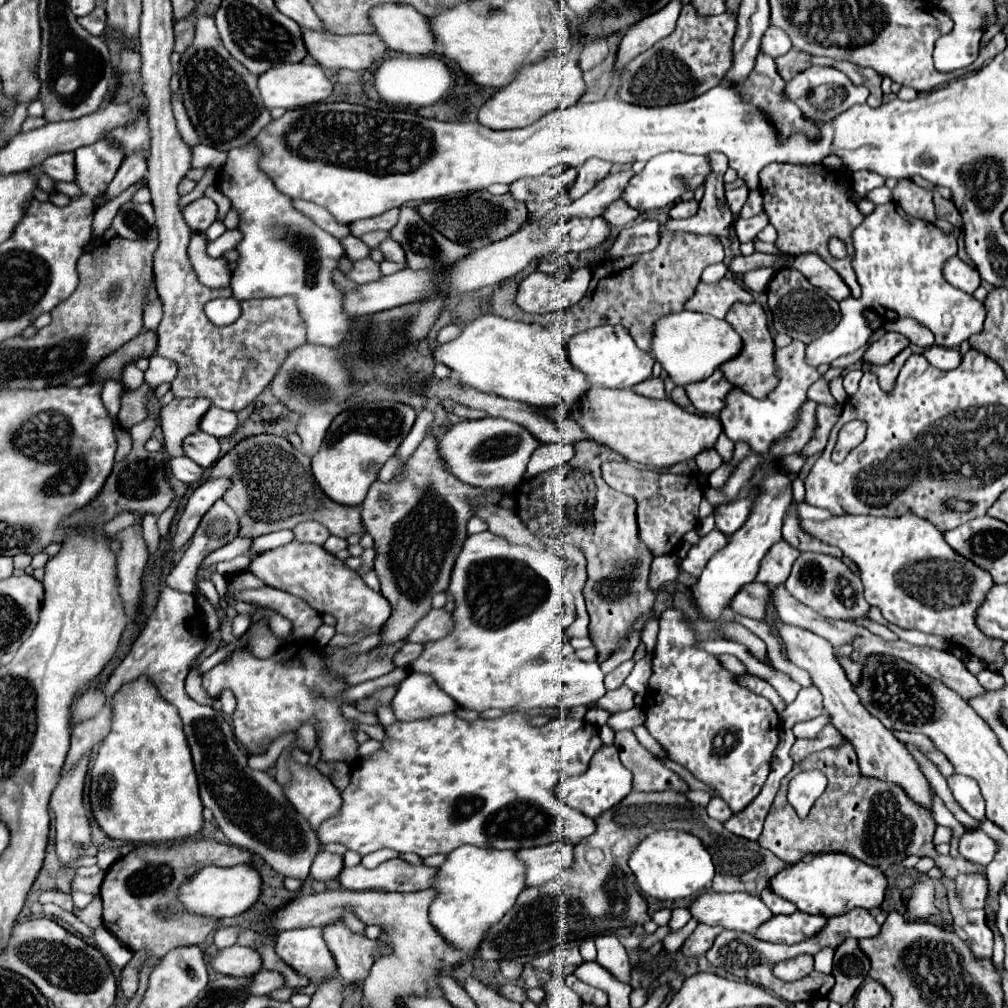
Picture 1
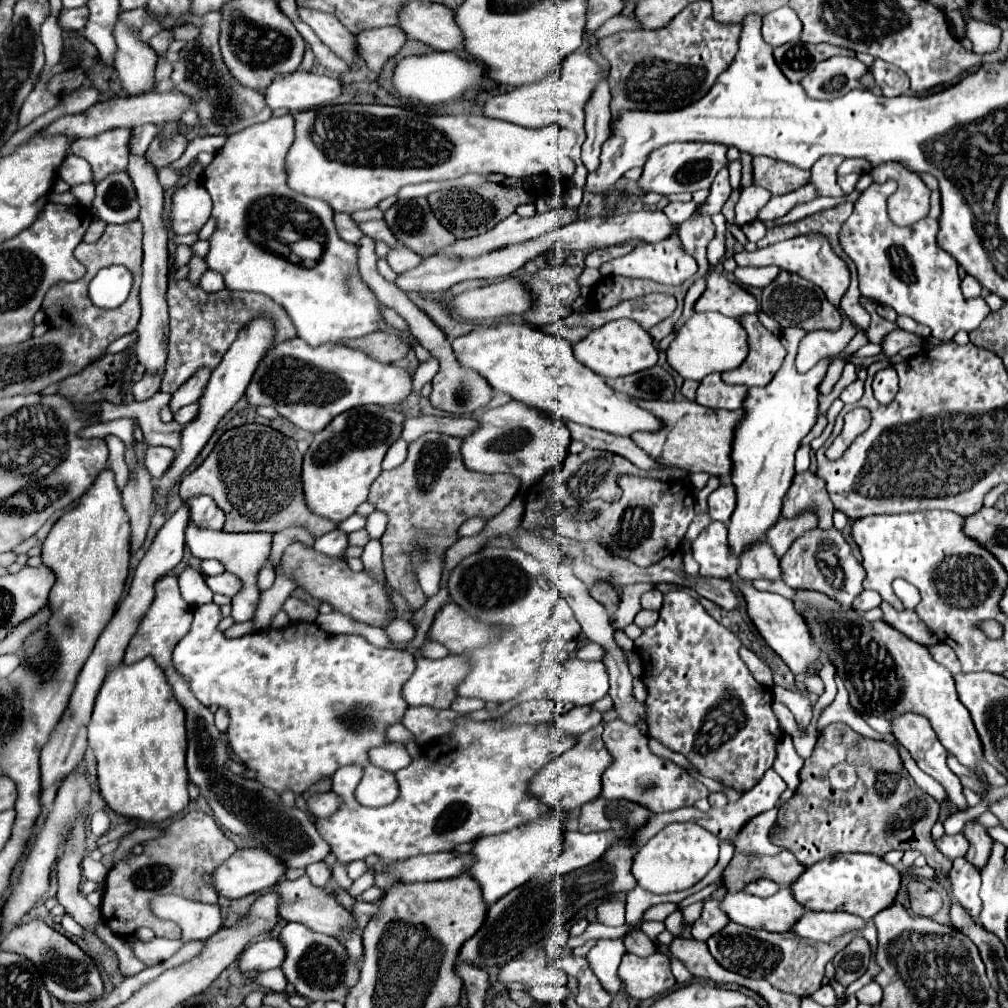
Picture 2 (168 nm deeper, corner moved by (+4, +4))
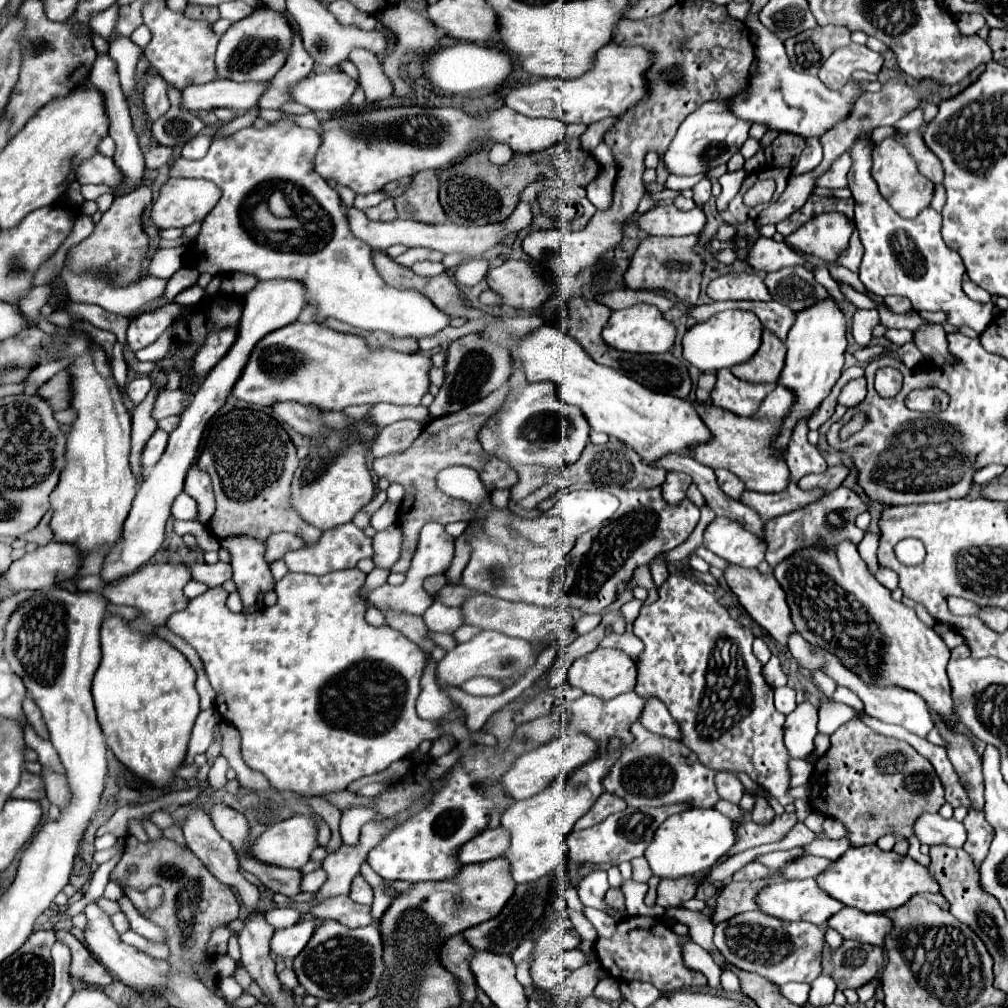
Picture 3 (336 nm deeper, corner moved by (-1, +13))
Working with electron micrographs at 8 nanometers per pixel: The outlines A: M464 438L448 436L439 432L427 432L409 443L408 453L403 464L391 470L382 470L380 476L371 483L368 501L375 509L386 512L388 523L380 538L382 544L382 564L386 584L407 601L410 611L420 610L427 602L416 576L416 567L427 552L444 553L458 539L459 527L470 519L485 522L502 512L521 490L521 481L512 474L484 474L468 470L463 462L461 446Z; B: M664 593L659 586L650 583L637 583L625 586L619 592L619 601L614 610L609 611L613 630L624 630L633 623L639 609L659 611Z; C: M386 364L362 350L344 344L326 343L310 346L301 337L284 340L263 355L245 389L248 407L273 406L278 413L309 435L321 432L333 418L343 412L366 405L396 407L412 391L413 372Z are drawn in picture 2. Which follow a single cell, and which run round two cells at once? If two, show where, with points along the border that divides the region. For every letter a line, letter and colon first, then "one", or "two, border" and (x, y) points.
A: one
B: two, border (656, 587), (645, 591), (639, 597), (639, 603), (642, 608)
C: one

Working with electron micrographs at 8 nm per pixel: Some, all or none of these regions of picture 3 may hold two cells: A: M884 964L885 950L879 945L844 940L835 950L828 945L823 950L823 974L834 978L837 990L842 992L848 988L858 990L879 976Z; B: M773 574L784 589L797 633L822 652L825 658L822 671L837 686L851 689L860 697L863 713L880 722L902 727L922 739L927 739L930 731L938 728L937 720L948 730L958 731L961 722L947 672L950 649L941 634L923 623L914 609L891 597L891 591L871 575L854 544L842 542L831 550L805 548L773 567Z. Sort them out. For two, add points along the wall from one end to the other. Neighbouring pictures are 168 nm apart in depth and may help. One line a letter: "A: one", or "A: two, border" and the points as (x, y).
A: one
B: two, border (822, 652), (833, 654), (866, 683), (913, 690), (923, 698), (937, 719)

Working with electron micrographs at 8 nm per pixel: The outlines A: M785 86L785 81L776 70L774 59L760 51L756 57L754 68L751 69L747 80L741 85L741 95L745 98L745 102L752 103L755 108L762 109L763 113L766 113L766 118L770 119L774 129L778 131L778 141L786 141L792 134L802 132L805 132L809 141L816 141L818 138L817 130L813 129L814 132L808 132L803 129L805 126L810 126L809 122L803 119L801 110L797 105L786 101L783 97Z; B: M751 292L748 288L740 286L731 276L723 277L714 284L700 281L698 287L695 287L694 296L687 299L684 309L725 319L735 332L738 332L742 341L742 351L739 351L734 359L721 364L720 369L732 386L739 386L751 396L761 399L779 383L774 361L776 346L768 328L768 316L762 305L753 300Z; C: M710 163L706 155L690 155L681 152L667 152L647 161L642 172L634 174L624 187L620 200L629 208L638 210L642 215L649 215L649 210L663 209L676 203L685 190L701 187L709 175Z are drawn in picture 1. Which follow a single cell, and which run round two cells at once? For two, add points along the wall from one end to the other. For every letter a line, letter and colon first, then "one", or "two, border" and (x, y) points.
A: one
B: two, border (753, 301), (736, 302), (726, 312), (725, 318)
C: one

